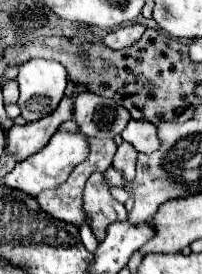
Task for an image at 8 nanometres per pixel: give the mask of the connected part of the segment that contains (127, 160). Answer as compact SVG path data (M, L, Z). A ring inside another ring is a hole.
M122 142L118 146L112 166L124 174L126 182L132 182L134 180L134 166L136 166L136 150L132 146L128 146L128 142Z

